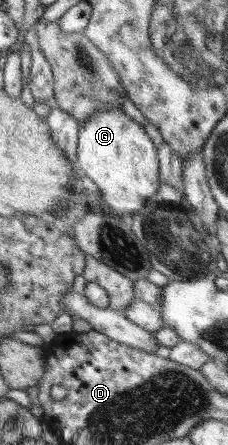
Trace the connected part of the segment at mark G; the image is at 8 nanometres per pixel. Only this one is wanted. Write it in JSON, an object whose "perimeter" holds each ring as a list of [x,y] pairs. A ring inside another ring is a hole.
{"perimeter":[[[121,107],[100,109],[80,129],[76,149],[80,173],[87,175],[99,188],[102,201],[107,203],[112,213],[120,218],[127,218],[131,213],[143,210],[152,195],[160,186],[158,149],[147,132],[135,120],[127,116]]]}

